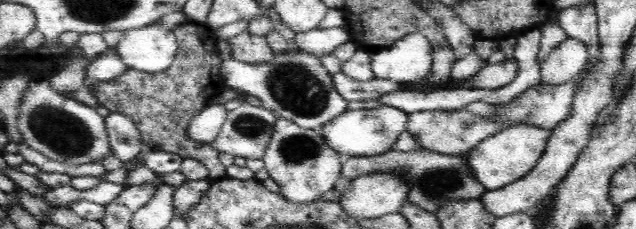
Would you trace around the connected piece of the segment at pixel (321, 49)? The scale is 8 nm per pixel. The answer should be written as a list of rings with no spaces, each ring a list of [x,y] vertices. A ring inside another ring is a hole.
[[[346,26],[310,29],[296,33],[295,45],[302,51],[308,51],[316,56],[332,54],[333,50],[341,44],[351,41],[350,33]]]

